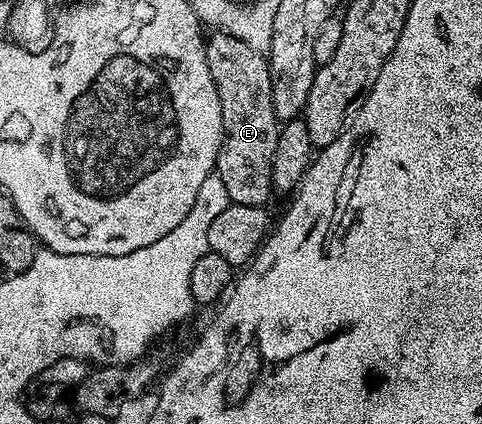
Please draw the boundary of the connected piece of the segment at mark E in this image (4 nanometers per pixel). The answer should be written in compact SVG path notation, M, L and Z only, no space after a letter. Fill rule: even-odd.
M219 30L207 37L204 45L206 62L210 66L210 78L218 90L222 106L222 142L214 169L222 178L226 194L233 204L264 206L274 196L272 163L274 146L278 146L280 124L274 114L272 97L272 72L268 68L267 55L255 52L242 38Z

